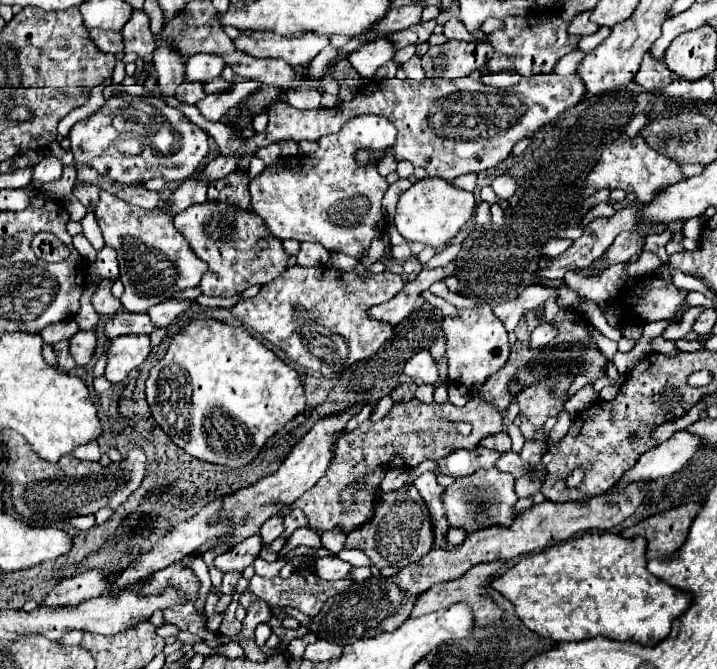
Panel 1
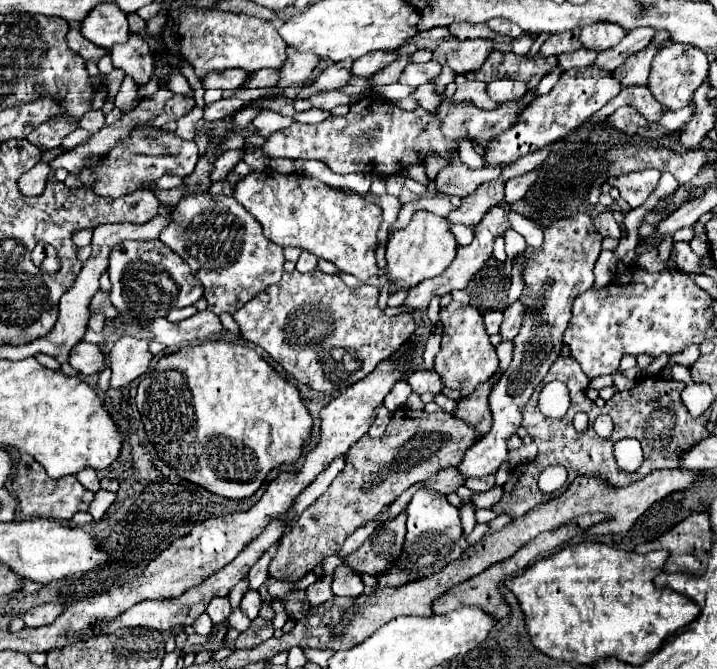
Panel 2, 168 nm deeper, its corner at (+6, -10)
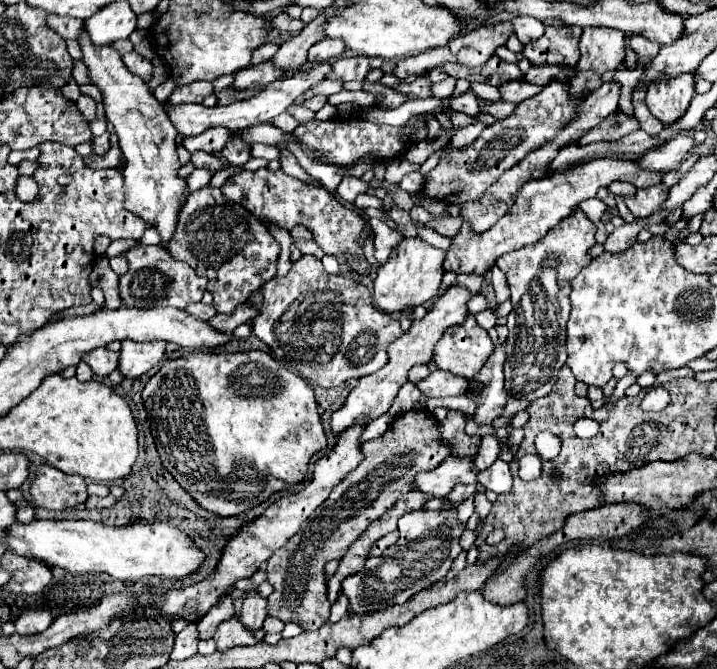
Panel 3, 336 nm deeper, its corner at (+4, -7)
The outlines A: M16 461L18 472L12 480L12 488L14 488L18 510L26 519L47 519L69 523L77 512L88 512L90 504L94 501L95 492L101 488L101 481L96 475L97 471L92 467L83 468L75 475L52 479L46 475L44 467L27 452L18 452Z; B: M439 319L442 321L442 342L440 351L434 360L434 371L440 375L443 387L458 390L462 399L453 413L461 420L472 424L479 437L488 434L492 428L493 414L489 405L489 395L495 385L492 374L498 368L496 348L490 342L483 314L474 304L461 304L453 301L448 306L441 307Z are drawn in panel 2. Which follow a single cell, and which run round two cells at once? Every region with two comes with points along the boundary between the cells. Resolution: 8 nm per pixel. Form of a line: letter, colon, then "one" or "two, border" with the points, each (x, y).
A: two, border (75, 475), (85, 487), (94, 492)
B: two, border (491, 377), (482, 381), (471, 392), (462, 397)

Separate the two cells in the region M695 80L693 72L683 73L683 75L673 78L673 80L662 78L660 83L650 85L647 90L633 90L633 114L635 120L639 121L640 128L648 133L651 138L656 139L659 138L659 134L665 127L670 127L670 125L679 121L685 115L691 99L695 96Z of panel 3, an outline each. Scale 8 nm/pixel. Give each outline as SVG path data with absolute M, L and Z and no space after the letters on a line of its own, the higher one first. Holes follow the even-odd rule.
M693 72L683 73L673 80L662 78L660 83L647 88L645 102L648 110L664 127L670 127L685 115L695 96L695 80Z
M639 89L633 90L632 94L632 106L633 114L635 115L635 120L639 121L640 128L642 128L645 133L648 133L651 138L659 138L659 134L665 128L664 124L656 119L645 102L646 90Z

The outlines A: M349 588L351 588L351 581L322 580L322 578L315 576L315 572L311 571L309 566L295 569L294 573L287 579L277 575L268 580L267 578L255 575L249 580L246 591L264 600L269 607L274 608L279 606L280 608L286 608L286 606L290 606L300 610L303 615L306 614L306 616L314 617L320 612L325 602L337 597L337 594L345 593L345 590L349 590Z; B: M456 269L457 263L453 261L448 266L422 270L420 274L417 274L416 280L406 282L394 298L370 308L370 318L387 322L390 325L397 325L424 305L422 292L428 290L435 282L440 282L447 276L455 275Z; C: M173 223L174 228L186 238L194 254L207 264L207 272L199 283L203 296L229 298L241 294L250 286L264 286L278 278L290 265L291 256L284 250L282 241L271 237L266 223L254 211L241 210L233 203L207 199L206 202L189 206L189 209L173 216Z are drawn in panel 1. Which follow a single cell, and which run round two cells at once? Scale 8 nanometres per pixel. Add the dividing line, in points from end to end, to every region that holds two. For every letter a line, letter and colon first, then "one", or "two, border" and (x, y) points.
A: one
B: one
C: one

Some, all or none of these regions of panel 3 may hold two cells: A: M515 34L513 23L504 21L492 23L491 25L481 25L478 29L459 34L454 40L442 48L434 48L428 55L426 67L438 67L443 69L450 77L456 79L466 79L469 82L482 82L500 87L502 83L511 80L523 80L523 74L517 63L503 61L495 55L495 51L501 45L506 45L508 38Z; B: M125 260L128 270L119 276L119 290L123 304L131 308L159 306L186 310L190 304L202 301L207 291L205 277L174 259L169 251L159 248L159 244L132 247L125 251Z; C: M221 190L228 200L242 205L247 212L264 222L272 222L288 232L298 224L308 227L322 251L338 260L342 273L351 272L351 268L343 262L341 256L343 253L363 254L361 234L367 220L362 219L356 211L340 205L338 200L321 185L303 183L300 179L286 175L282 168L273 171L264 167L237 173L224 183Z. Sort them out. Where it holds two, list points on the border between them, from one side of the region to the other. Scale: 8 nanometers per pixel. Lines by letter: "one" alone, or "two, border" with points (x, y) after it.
A: two, border (494, 53), (478, 66), (470, 67), (450, 61), (439, 66)
B: one
C: one

